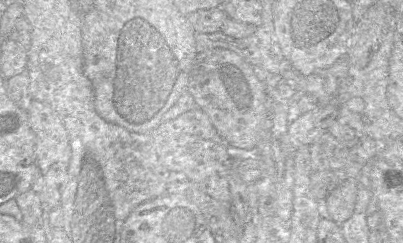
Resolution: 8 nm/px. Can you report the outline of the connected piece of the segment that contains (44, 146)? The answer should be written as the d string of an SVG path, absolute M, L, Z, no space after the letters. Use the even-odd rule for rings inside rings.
M33 100L27 110L29 125L36 135L35 161L41 174L53 165L67 166L71 149L59 116L45 103Z

